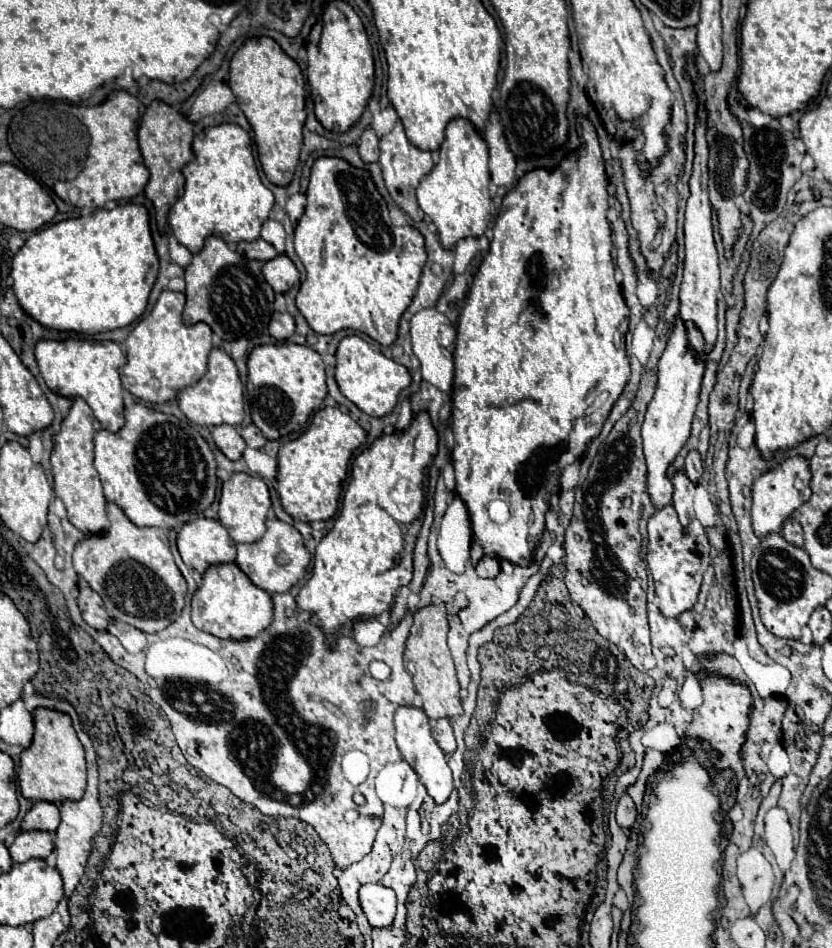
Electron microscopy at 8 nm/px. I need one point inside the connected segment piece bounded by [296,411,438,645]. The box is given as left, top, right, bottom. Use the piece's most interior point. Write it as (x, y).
(366, 557)

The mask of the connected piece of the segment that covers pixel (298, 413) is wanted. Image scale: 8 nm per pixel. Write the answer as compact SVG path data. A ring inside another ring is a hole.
M272 343L256 345L248 355L248 401L252 423L264 433L266 439L280 439L294 431L300 431L310 413L322 405L326 397L326 373L324 361L318 351L296 343Z

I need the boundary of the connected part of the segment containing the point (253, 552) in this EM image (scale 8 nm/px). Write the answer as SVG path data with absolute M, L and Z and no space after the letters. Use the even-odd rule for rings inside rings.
M266 519L266 533L262 539L254 541L254 543L240 543L238 545L238 557L236 557L236 565L240 567L240 571L244 571L244 575L248 575L248 579L270 593L286 593L292 585L296 585L300 581L300 577L306 573L306 567L310 563L310 553L304 547L304 539L300 535L300 531L280 519Z

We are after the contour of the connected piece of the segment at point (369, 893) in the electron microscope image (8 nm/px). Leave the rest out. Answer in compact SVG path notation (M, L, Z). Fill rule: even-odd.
M382 883L360 887L360 905L372 927L390 927L396 913L396 893Z

